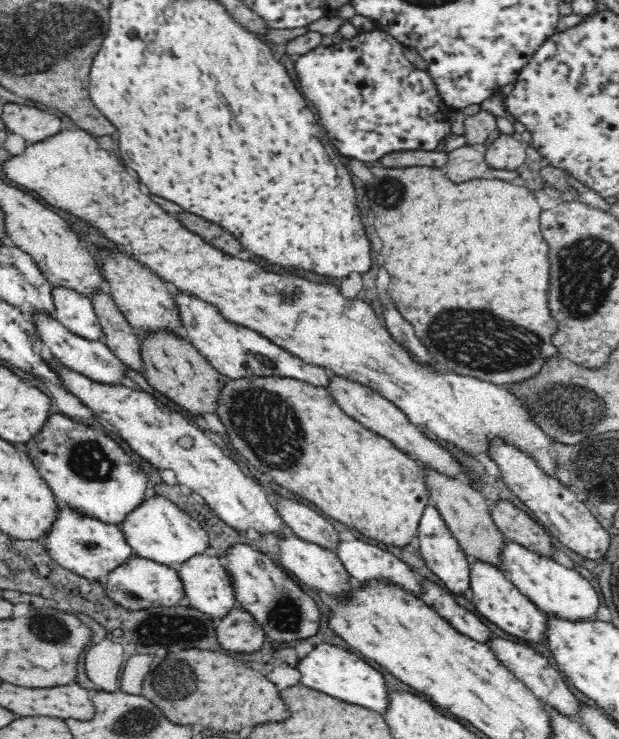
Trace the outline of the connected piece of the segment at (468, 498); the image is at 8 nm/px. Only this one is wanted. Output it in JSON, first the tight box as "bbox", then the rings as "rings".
{"bbox":[420,468,506,569],"rings":[[[420,468],[426,488],[429,490],[430,502],[439,510],[447,528],[453,538],[459,542],[467,558],[478,559],[478,561],[490,563],[502,569],[499,554],[506,538],[490,516],[489,506],[479,489],[467,481],[438,473],[434,468]]]}

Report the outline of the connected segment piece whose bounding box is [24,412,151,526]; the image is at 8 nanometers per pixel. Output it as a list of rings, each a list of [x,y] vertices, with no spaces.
[[[62,412],[50,413],[50,418],[45,420],[42,432],[34,440],[30,440],[24,448],[59,503],[105,524],[119,526],[124,517],[141,505],[148,494],[151,494],[149,488],[146,488],[148,477],[144,471],[118,443],[104,433],[102,428],[92,430],[82,421],[68,418]]]

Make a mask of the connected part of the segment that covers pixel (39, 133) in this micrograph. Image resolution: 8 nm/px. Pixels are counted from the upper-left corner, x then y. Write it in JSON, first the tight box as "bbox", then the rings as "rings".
{"bbox":[3,104,61,144],"rings":[[[6,104],[3,108],[6,129],[25,138],[28,144],[40,142],[60,132],[61,120],[56,115],[20,104]]]}

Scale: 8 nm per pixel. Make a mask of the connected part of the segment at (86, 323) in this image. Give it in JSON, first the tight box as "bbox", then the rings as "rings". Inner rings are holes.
{"bbox":[51,286,103,340],"rings":[[[52,286],[51,291],[55,304],[54,317],[58,321],[78,336],[88,340],[103,340],[103,328],[88,296],[68,287]]]}

